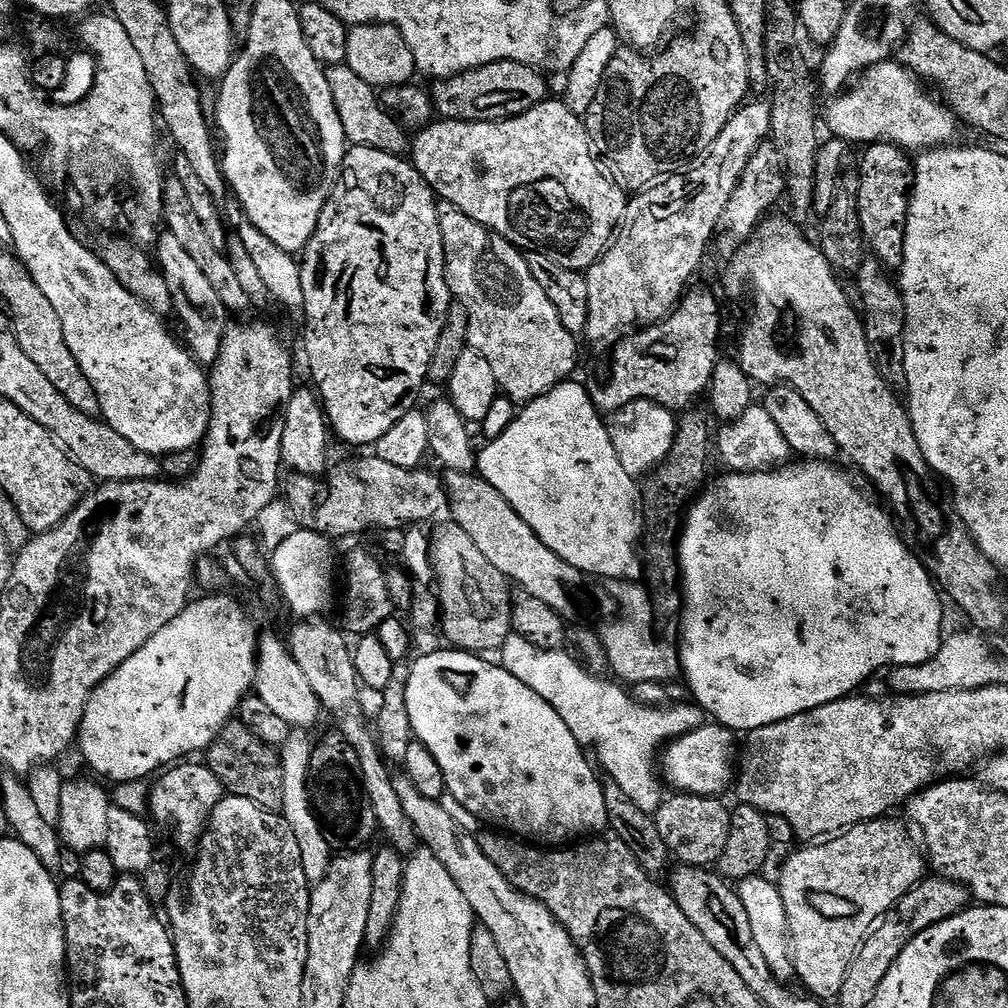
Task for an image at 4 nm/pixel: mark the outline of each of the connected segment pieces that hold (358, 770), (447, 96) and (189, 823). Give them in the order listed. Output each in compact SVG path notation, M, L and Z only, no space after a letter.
M333 734L315 747L312 758L312 774L310 777L312 789L312 809L320 817L320 824L326 829L326 842L332 847L333 853L351 854L369 847L375 836L378 836L378 825L374 814L374 802L370 802L370 794L366 790L366 782L362 774L362 762L358 758L356 748L344 741L343 736Z
M503 60L485 68L476 68L473 72L465 72L462 76L435 81L431 85L430 95L437 113L445 120L498 122L518 118L549 99L548 84L540 76L543 75L530 64Z
M180 762L169 767L159 777L161 780L157 782L156 789L152 788L150 792L150 815L152 814L158 823L172 828L171 843L180 850L192 850L199 845L200 837L209 827L212 812L226 795L222 782L218 782L207 763L192 763L196 762Z

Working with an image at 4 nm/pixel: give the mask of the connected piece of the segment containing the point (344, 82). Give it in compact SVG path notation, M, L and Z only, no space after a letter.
M347 63L336 64L329 67L327 74L328 81L330 82L330 94L334 94L334 106L338 110L338 118L342 118L342 130L346 134L349 145L357 148L382 150L386 154L394 154L401 158L407 157L410 152L409 133L405 131L396 117L391 116L391 114L384 109L383 104L380 103L377 89L371 88L366 82L362 82L362 78L358 78L358 74L354 74L354 70L350 70Z

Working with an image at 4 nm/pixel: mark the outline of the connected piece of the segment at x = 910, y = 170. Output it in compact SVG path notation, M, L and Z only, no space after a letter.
M869 144L858 168L858 215L864 231L864 243L871 255L889 270L900 270L904 262L908 207L916 170L914 160L897 144Z

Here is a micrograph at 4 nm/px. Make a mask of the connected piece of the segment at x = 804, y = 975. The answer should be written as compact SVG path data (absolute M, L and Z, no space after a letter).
M881 818L854 826L823 842L797 847L791 853L793 856L785 862L780 872L778 887L786 906L786 918L792 935L796 976L809 988L807 991L815 999L827 1002L839 997L842 982L846 982L846 970L856 957L861 942L910 889L925 879L926 860L918 848L917 852L915 846L908 841L902 825L895 824L892 818Z

